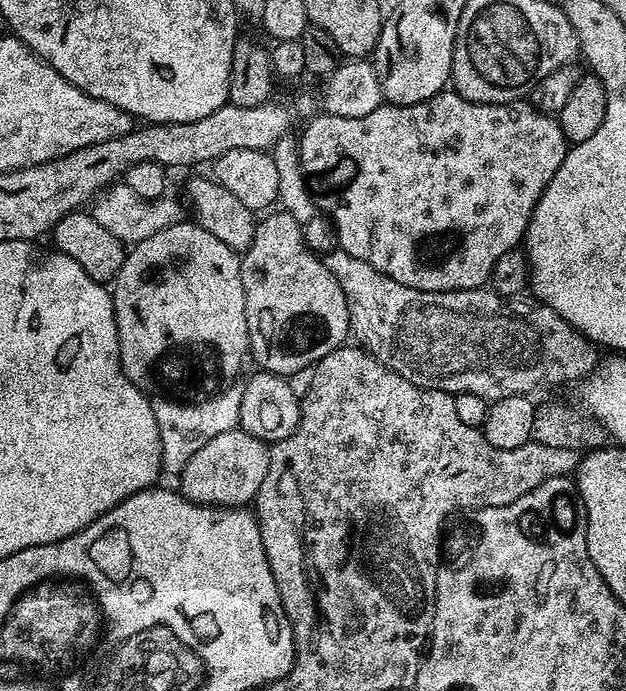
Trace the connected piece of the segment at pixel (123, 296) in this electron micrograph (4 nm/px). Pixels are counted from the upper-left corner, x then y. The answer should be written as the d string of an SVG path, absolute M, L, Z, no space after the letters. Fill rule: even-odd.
M197 223L175 224L131 245L130 251L124 257L122 270L116 275L111 294L118 330L120 368L126 378L143 381L142 378L152 363L155 365L165 353L182 346L188 340L209 340L216 344L216 348L222 349L222 358L218 361L221 374L232 376L228 378L239 377L236 375L243 370L244 359L247 361L250 356L246 294L242 290L240 256L230 246L226 246L225 242L220 242L214 235L200 228Z

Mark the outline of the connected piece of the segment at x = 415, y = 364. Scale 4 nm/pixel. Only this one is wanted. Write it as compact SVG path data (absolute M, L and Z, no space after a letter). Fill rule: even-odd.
M335 250L329 256L325 255L323 261L326 267L336 275L336 281L342 286L342 294L346 294L346 306L348 307L348 322L353 333L356 332L361 336L363 347L372 353L379 364L385 364L394 374L402 374L402 378L406 378L406 382L414 382L414 386L419 388L429 388L430 390L442 390L443 392L466 394L478 394L478 398L486 401L501 400L502 398L510 398L511 396L526 396L535 393L535 388L540 388L545 384L546 387L552 388L555 384L572 384L583 382L598 363L597 345L585 338L578 330L574 330L574 326L570 326L570 322L566 322L566 318L562 318L553 308L541 304L535 298L509 298L500 296L498 293L489 290L487 287L471 288L470 290L458 290L457 292L427 292L426 290L414 290L410 286L402 286L398 282L394 282L394 278L390 278L386 274L382 274L378 270L374 270L374 266L370 266L366 262L362 262L353 256L347 256L343 250Z

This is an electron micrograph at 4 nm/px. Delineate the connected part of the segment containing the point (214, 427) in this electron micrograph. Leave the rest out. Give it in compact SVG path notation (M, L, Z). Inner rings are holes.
M232 382L229 388L221 390L217 396L209 400L200 400L197 404L179 404L176 400L152 400L154 422L158 422L158 438L162 442L161 469L165 473L178 474L194 458L197 450L202 450L210 438L218 434L226 434L226 430L234 430L240 423L242 410L243 383Z

